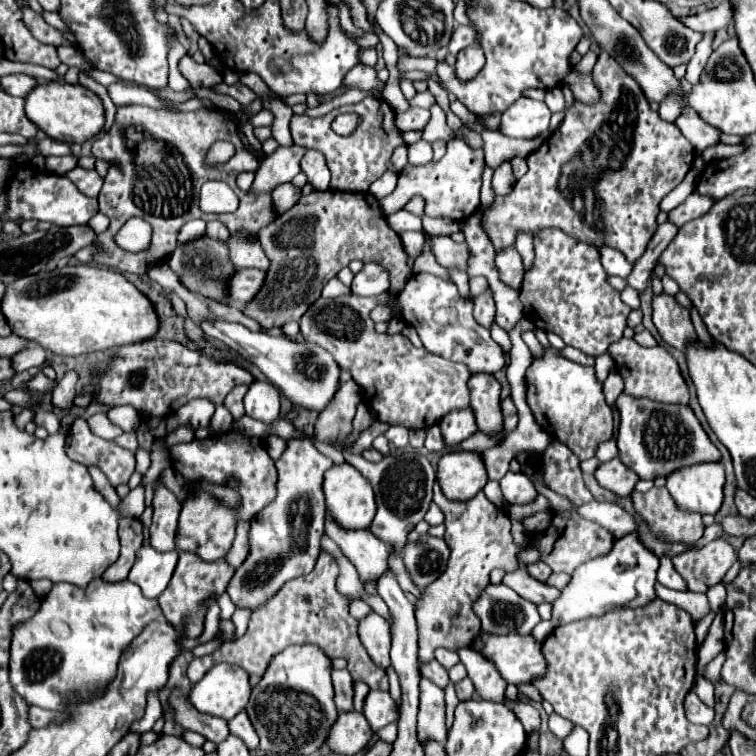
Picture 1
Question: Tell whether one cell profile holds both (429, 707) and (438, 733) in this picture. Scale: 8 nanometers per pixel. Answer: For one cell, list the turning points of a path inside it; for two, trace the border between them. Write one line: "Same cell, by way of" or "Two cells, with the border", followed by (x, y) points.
Same cell, by way of (437, 719)

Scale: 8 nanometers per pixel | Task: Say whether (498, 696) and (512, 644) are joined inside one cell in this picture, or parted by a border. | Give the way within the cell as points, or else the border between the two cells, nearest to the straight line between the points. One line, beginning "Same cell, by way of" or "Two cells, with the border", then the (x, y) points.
Two cells, with the border (471, 645), (494, 662), (498, 672), (500, 672), (501, 677), (504, 678), (507, 684)

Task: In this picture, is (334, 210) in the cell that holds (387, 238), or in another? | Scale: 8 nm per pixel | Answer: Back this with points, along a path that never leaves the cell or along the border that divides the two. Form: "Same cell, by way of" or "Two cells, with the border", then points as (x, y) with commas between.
Same cell, by way of (373, 241)

